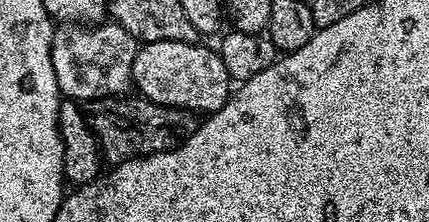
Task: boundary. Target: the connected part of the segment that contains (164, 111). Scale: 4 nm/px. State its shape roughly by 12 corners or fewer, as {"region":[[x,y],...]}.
{"region":[[142,95],[82,102],[111,163],[175,149],[196,114]]}

